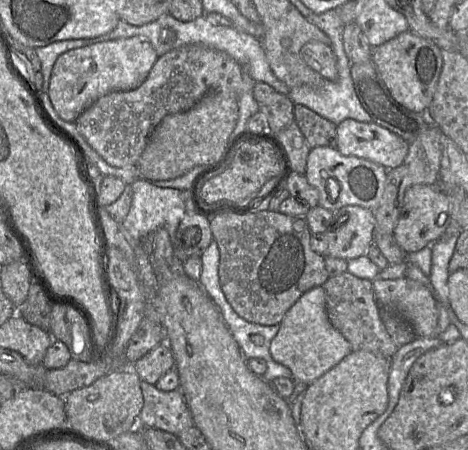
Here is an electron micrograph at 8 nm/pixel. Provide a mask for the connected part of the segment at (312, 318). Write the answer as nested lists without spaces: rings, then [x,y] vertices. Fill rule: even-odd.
[[[323,286],[305,292],[286,312],[279,324],[278,333],[270,343],[269,351],[275,362],[290,369],[294,382],[307,385],[320,378],[353,351],[351,344],[328,318]]]

